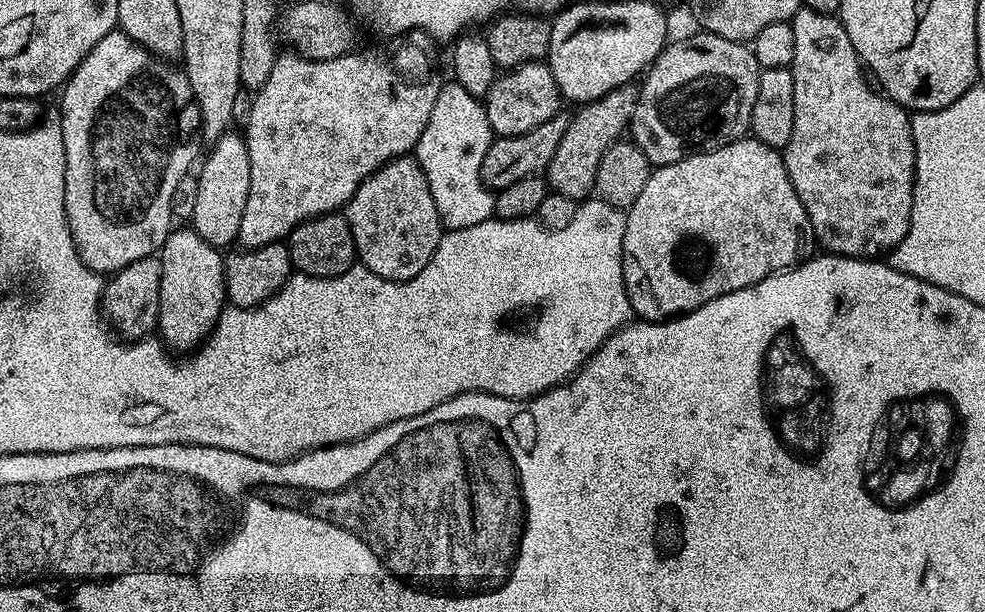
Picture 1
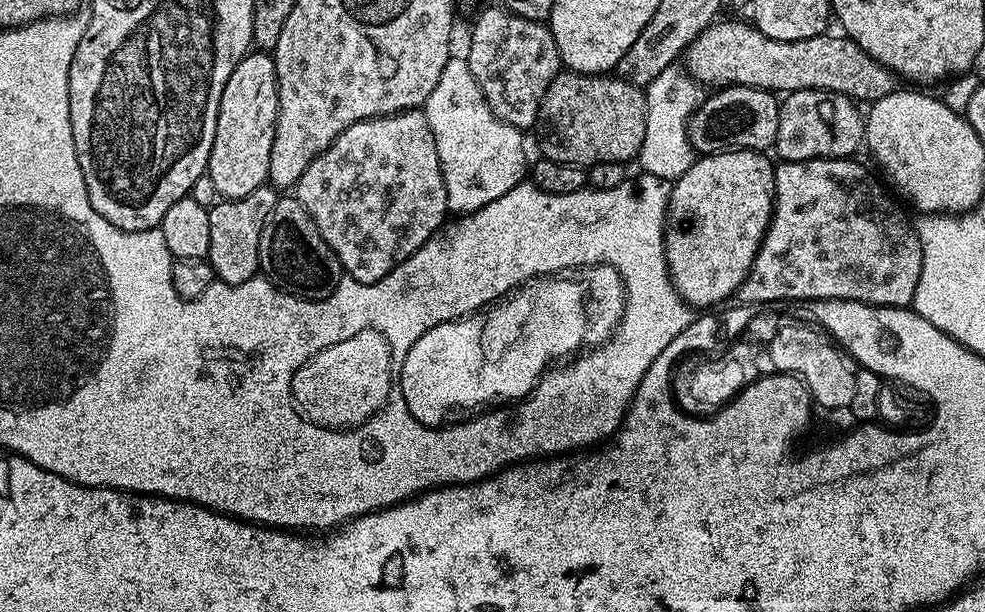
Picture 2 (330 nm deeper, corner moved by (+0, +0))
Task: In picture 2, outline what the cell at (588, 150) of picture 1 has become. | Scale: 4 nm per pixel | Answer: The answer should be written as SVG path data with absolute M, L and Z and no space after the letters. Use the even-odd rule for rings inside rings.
M717 19L689 44L682 64L688 75L701 86L741 84L764 88L773 94L787 94L798 90L826 90L847 96L853 101L871 102L897 91L898 80L886 66L882 66L862 46L843 34L825 34L802 38L798 42L782 42L766 38L766 34L740 20Z

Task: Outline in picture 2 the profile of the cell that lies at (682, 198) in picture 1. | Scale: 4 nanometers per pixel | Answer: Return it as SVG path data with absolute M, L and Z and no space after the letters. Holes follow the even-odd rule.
M733 148L727 152L710 152L704 155L701 155L699 158L693 159L692 165L690 166L690 170L686 170L686 174L682 174L682 178L678 178L671 185L669 194L668 194L668 219L666 221L666 227L664 230L664 249L666 250L666 262L668 263L668 273L670 274L670 278L672 279L672 285L674 286L674 290L678 293L678 295L683 298L685 304L691 306L696 310L708 310L711 304L720 304L723 305L725 302L723 300L728 300L731 296L735 297L737 295L738 289L740 287L741 282L744 281L744 277L748 274L748 268L752 265L752 259L756 257L756 251L760 248L760 243L762 242L762 238L764 237L764 232L768 229L768 224L772 220L772 202L775 200L776 195L774 194L774 174L776 173L776 169L774 167L773 161L767 160L767 155L764 152L755 152L754 150L746 150L745 148Z

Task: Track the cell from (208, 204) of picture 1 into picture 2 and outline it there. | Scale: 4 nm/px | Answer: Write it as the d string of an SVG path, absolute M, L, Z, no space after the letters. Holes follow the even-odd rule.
M252 50L238 62L234 74L222 90L214 146L206 174L213 180L220 197L226 200L246 198L250 190L269 183L270 150L274 150L274 130L278 118L276 61L267 51Z

